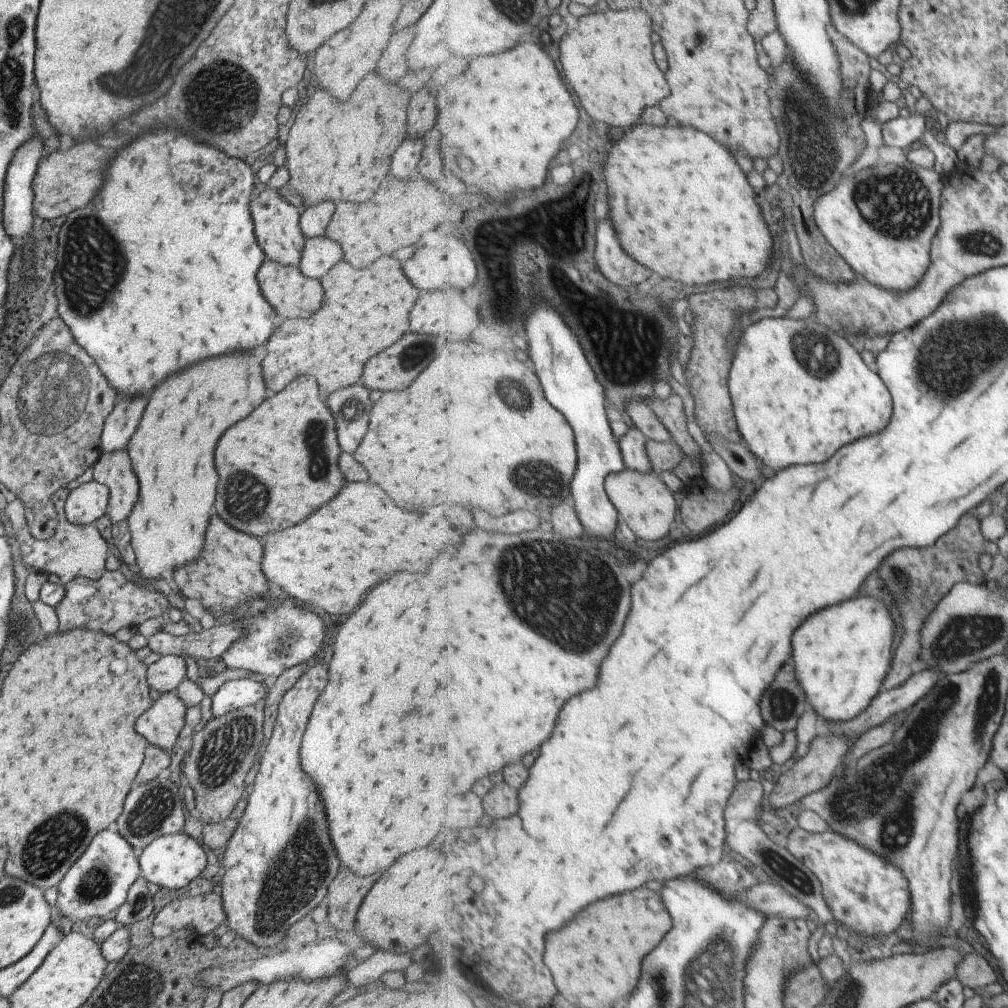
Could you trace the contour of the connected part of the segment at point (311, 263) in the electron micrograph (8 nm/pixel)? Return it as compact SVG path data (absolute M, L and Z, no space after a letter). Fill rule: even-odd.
M319 236L304 240L301 258L298 260L299 270L305 276L319 278L319 274L333 266L335 260L341 258L341 248L333 240Z

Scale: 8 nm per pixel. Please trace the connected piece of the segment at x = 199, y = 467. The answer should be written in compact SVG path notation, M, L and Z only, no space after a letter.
M231 352L199 360L165 376L149 394L141 420L127 442L139 494L125 518L138 570L145 580L153 583L155 578L169 576L177 564L185 564L199 554L215 496L215 442L263 398L261 368L253 352Z

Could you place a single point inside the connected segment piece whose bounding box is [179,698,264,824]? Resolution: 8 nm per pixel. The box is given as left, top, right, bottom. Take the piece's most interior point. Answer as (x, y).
(222, 749)

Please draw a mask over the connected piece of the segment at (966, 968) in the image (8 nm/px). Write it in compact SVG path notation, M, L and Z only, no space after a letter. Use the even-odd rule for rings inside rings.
M969 952L958 968L958 979L963 985L974 990L995 984L997 974L980 952Z

